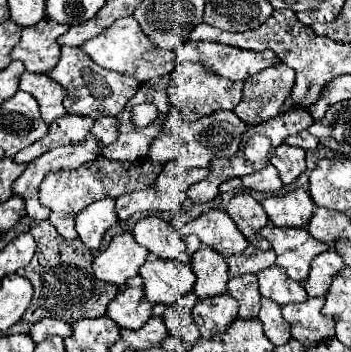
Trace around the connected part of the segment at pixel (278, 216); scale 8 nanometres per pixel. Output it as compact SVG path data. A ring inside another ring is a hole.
M295 188L283 196L269 196L263 200L263 208L273 226L307 228L309 216L315 210L311 196L303 188Z

